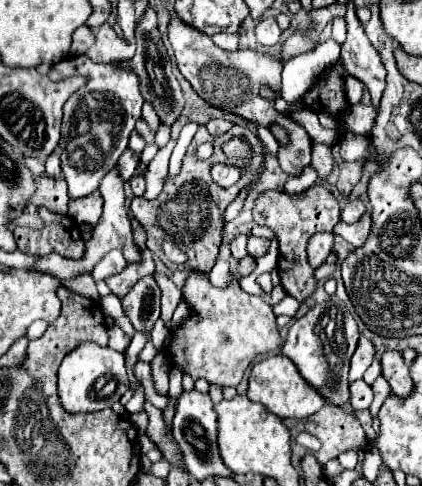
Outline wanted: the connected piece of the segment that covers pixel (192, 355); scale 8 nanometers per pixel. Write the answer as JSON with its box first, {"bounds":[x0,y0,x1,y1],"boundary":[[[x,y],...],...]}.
{"bounds":[165,270,281,388],"boundary":[[[189,270],[181,290],[183,290],[183,300],[189,308],[189,316],[185,318],[183,324],[179,324],[175,330],[171,330],[169,348],[165,348],[165,352],[171,360],[171,366],[179,368],[183,374],[189,374],[193,380],[205,378],[209,384],[217,384],[221,388],[237,386],[243,378],[243,372],[257,356],[263,356],[263,354],[279,348],[281,336],[279,336],[279,328],[275,324],[273,308],[261,296],[247,294],[241,288],[239,278],[235,274],[229,272],[229,284],[225,288],[217,288],[209,282],[209,276],[205,272]]]}

